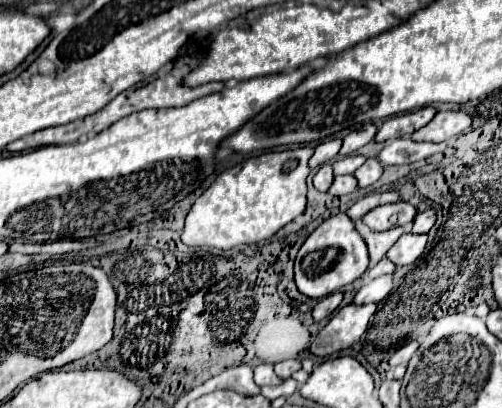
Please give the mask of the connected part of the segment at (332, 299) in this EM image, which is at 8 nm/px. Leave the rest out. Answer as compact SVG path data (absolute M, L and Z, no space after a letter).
M335 291L335 293L319 299L317 305L313 307L313 319L315 319L315 321L321 321L321 319L329 317L329 315L339 307L341 299L343 299L343 293L341 293L341 291Z

